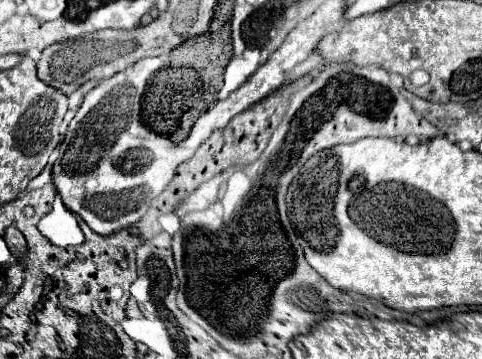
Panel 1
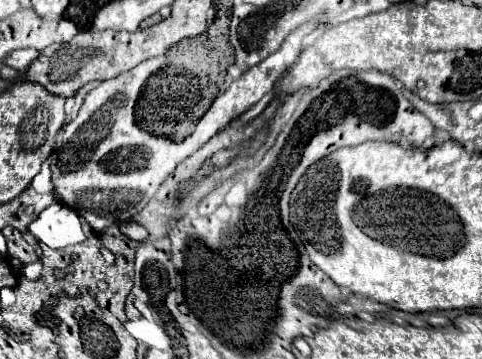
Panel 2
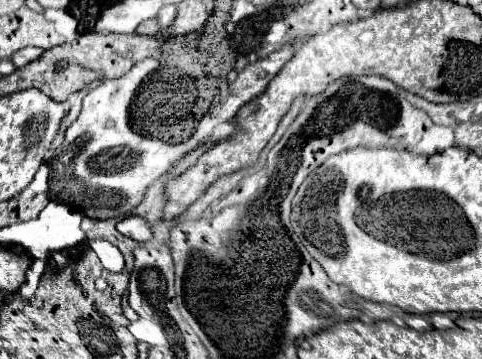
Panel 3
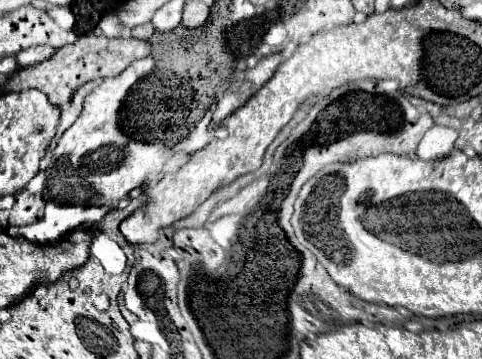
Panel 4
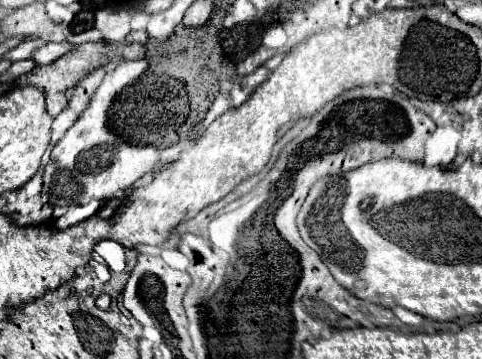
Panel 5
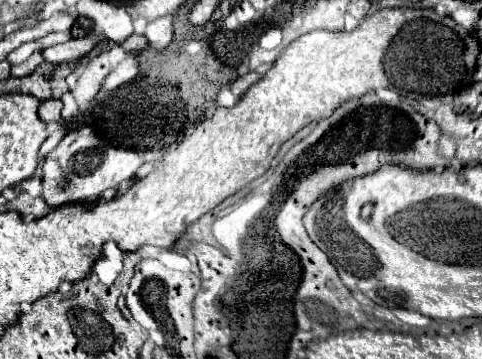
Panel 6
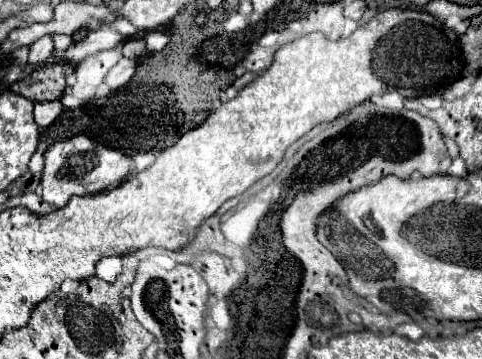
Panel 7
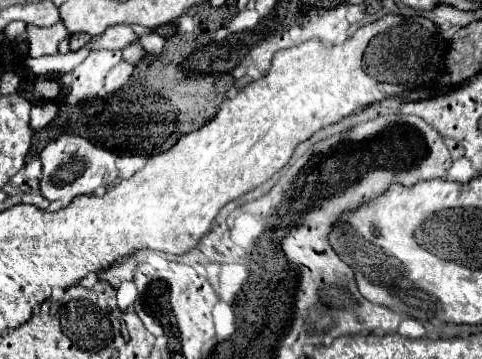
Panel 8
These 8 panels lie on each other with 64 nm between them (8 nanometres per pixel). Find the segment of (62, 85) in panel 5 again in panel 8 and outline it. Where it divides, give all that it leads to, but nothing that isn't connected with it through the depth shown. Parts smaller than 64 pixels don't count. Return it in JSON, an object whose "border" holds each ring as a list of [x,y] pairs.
{"border":[[[52,101],[33,103],[30,112],[30,128],[32,128],[32,132],[38,132],[40,128],[44,128],[56,116],[56,112],[58,112],[58,108]]]}

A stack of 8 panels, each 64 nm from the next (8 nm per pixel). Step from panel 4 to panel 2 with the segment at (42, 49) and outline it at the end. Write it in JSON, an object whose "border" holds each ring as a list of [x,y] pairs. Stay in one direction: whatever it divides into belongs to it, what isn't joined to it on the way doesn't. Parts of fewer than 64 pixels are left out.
{"border":[[[22,48],[22,50],[16,50],[16,52],[8,54],[8,56],[4,58],[4,64],[12,66],[12,68],[16,68],[16,70],[24,70],[24,68],[26,68],[26,66],[36,58],[36,56],[38,56],[36,50]]]}

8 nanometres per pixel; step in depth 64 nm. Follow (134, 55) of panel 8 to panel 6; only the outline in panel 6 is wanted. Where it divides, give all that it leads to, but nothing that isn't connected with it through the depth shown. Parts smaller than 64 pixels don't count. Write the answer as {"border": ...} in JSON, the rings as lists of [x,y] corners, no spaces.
{"border":[[[132,34],[132,36],[122,44],[122,48],[124,48],[128,54],[138,54],[138,52],[142,52],[146,46],[148,46],[148,40],[146,40],[144,36],[138,36],[138,34]]]}

